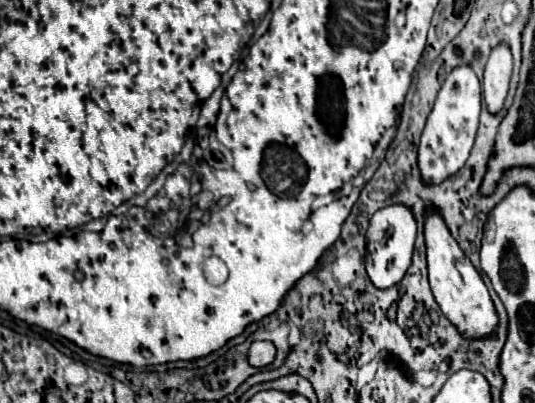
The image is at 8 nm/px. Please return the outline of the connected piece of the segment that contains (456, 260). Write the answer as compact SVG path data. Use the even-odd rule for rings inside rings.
M436 206L426 208L424 216L424 238L426 238L426 258L428 258L428 274L432 294L442 308L444 316L460 330L464 338L480 338L496 330L498 314L490 300L488 288L482 282L478 270L472 266L468 256L452 238L440 210Z

